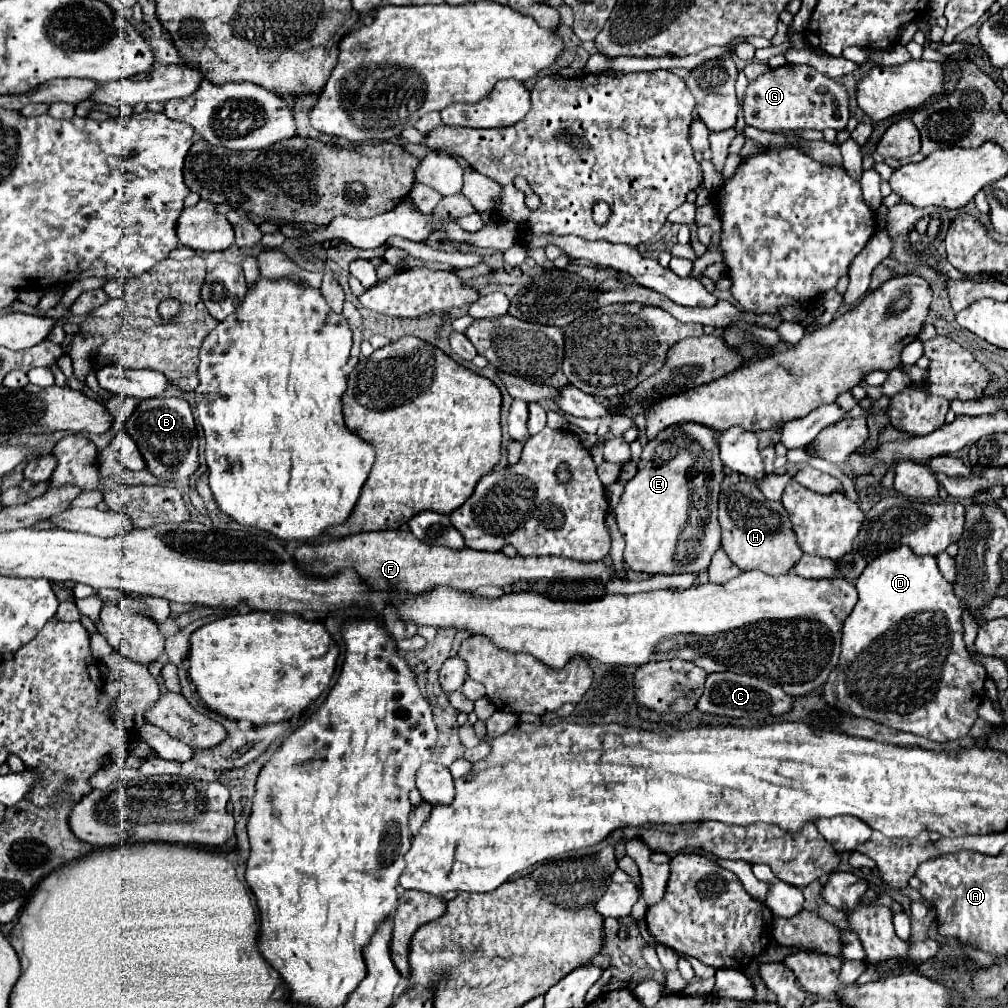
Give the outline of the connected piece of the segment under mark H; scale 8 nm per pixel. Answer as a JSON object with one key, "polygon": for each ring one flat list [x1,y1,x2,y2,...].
{"polygon":[[740,482,720,494,720,526,722,548,738,564,740,570,760,570,770,576,788,574,802,558,796,534,790,526,790,518,782,502,774,502,762,496,752,482]]}

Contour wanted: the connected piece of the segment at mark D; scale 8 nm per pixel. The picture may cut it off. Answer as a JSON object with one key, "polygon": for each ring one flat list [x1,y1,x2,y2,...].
{"polygon":[[900,546,868,564,856,580,856,590,860,600,844,620,840,660,822,686,822,700,852,716,858,714,860,718,934,742,950,742,966,736,978,720,978,706,986,698,986,670,974,664,966,650,962,608,958,598,954,598,952,584,940,574,936,558,916,558,914,552]]}

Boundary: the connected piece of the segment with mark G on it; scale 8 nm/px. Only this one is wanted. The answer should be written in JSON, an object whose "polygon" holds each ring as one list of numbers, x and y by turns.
{"polygon":[[788,64,758,76,748,84,744,98,744,120,748,126,786,132,786,130,844,130,848,124,848,88,808,64]]}

